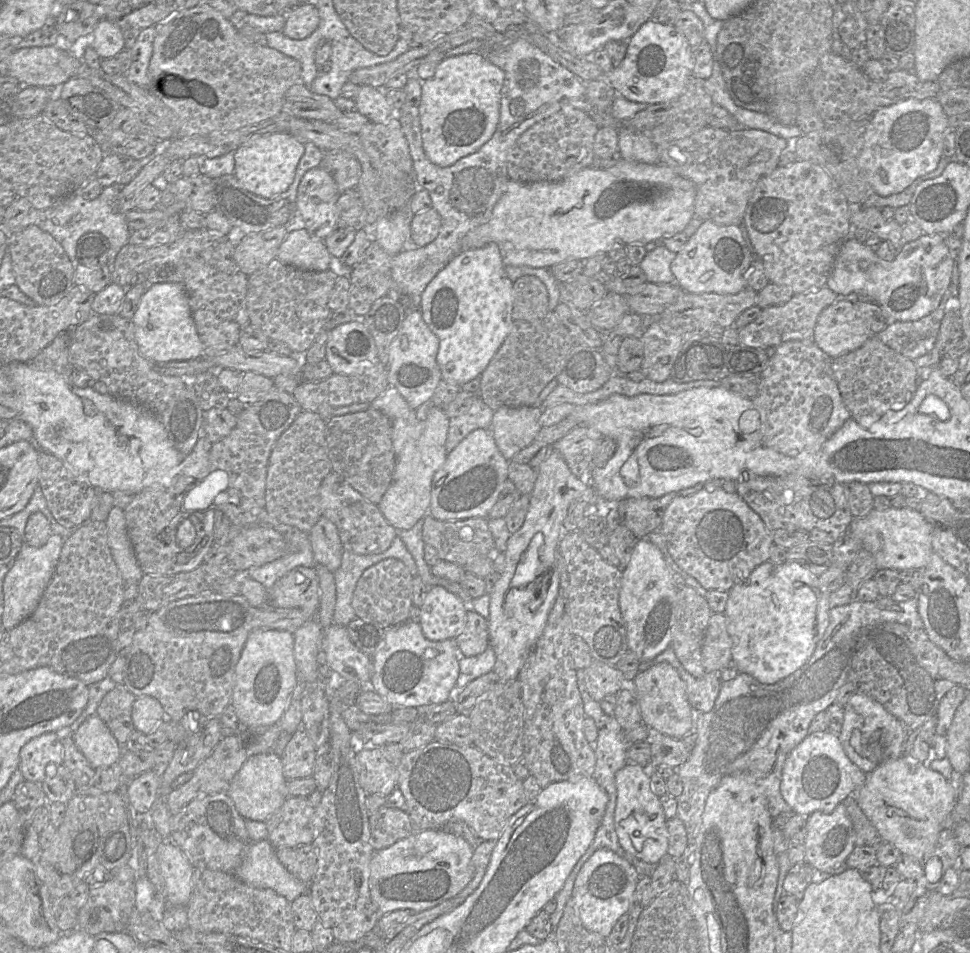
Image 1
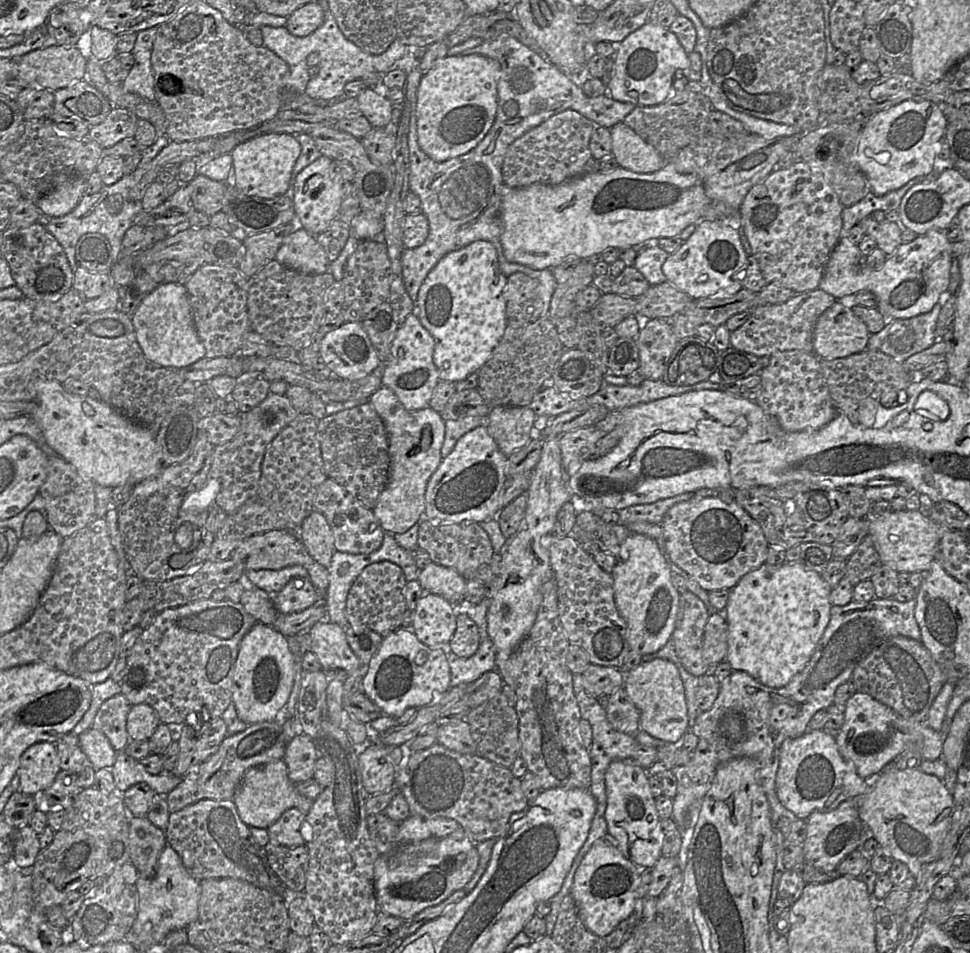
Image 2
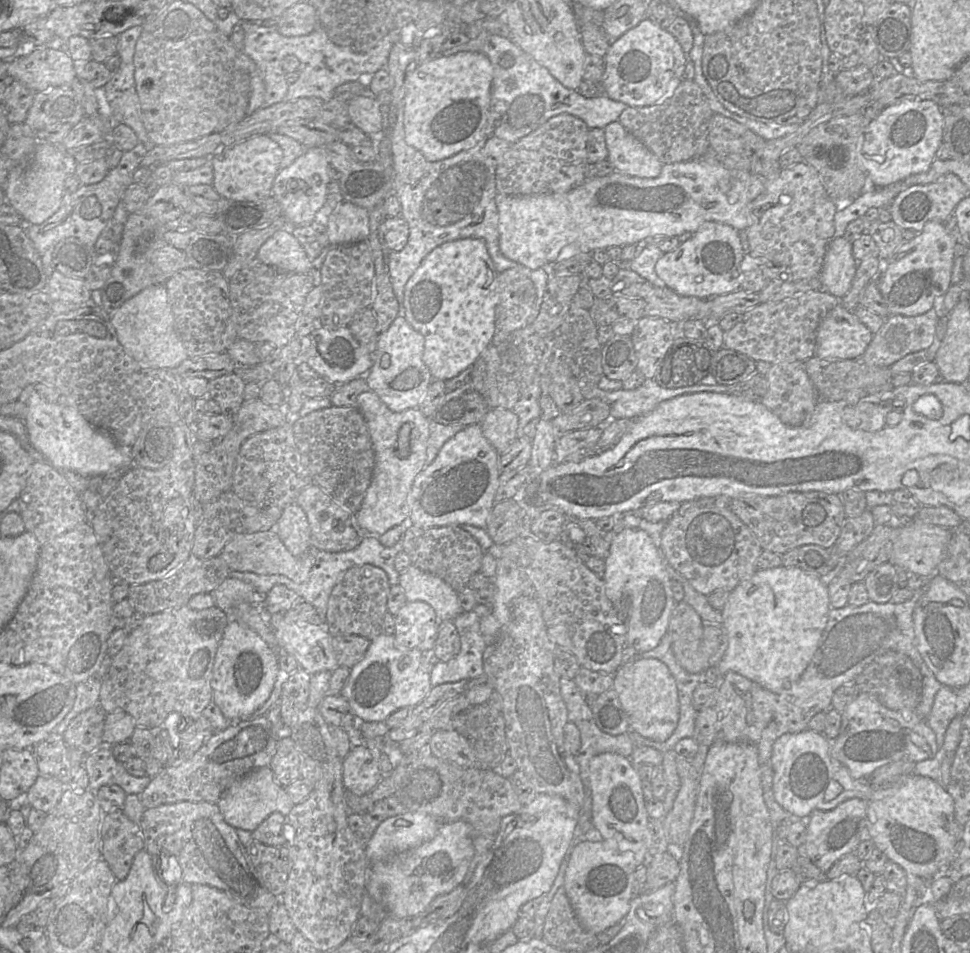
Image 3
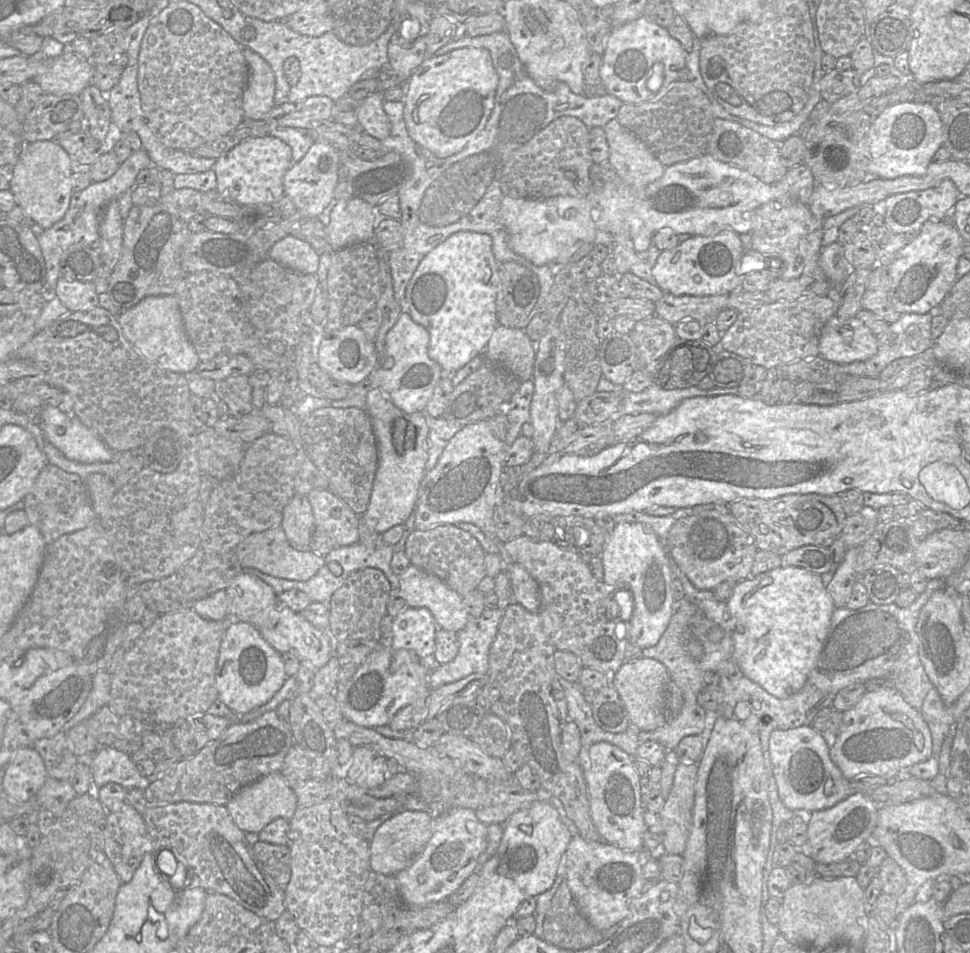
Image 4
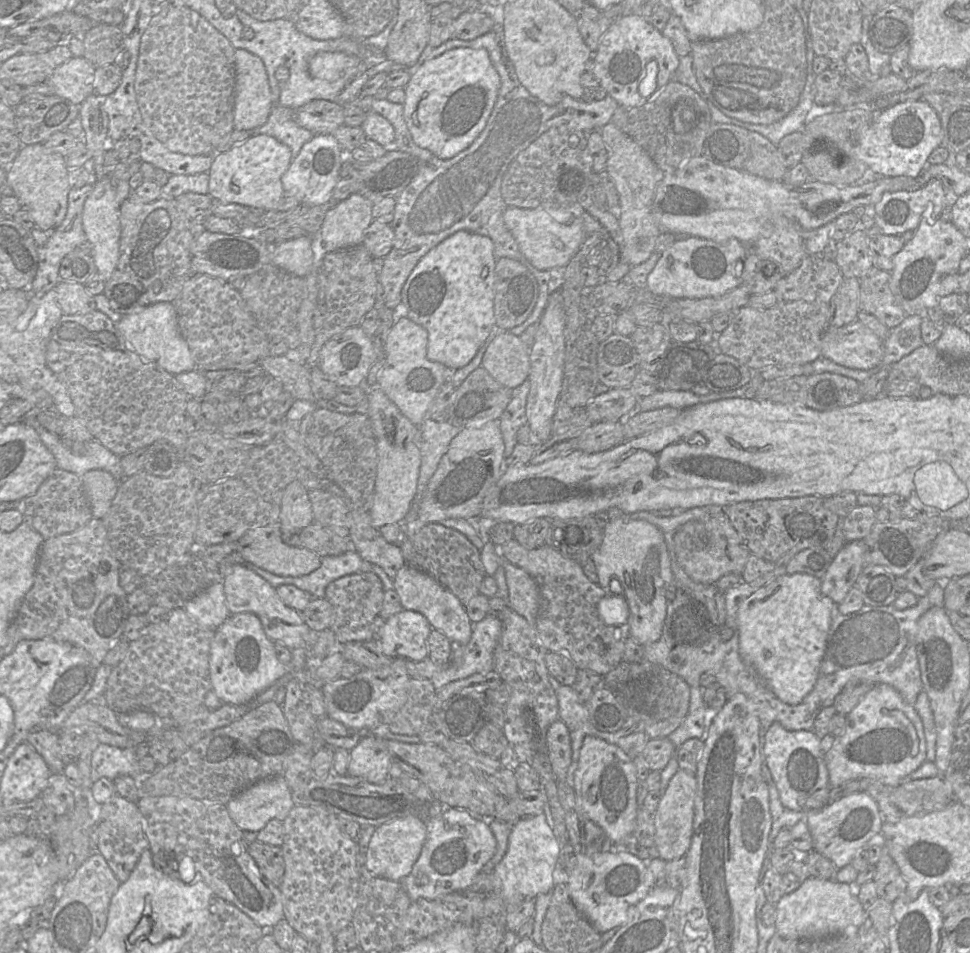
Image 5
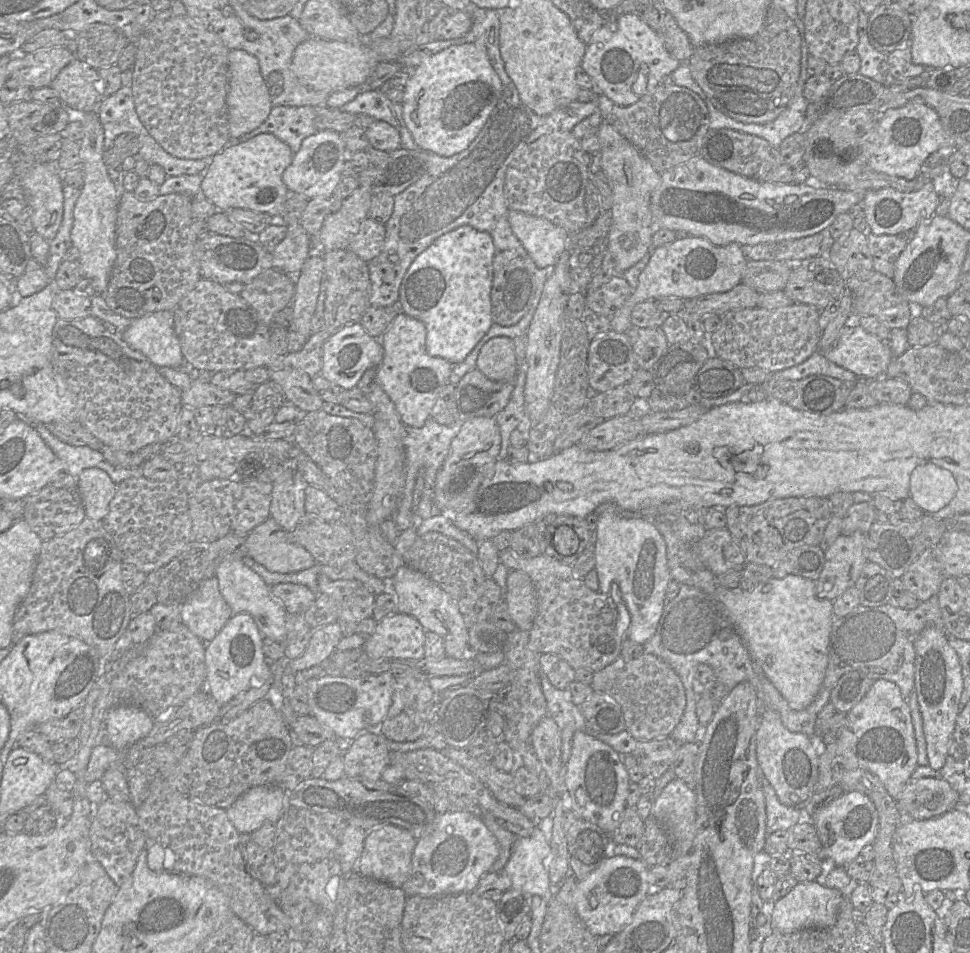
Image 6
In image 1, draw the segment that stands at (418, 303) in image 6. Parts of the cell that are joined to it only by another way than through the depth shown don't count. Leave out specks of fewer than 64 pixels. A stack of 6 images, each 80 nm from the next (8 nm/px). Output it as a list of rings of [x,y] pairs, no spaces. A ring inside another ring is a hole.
[[[497,244],[463,250],[455,255],[428,283],[421,294],[423,320],[439,339],[436,356],[442,379],[463,385],[480,377],[512,329],[513,282],[505,273],[505,265]]]

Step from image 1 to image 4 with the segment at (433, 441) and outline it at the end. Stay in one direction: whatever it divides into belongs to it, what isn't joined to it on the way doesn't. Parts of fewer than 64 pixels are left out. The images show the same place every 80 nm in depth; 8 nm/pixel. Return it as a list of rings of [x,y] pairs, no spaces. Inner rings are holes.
[[[379,388],[366,396],[366,411],[371,419],[378,450],[378,467],[367,510],[362,514],[365,523],[383,534],[398,524],[404,524],[415,511],[420,495],[421,481],[428,458],[429,428],[425,411],[405,413],[397,408]]]

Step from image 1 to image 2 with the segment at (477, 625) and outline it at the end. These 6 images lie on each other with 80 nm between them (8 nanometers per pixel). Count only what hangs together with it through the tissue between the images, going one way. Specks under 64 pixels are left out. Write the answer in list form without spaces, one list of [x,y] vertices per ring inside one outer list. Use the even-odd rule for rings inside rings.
[[[464,601],[456,605],[457,627],[448,643],[452,653],[461,658],[474,655],[479,647],[480,635],[476,623],[464,612]]]

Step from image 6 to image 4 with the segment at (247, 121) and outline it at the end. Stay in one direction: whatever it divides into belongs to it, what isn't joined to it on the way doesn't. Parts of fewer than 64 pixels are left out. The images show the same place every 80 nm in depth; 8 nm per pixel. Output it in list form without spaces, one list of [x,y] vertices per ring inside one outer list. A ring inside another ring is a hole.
[[[243,48],[248,64],[248,82],[243,95],[244,117],[262,120],[275,107],[275,77],[268,63],[249,48]]]

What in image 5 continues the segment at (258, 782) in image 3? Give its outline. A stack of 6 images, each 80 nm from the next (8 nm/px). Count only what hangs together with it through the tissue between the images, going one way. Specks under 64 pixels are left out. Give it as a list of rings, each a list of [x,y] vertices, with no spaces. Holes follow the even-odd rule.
[[[283,775],[260,780],[227,804],[230,818],[243,831],[258,832],[273,819],[283,821],[294,806]]]

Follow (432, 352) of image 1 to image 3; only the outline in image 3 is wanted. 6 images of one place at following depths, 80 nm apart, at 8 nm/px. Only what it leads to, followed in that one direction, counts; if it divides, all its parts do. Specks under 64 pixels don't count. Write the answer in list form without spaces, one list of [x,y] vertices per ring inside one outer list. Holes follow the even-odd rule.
[[[399,315],[389,329],[382,334],[382,355],[391,356],[388,368],[380,366],[381,354],[375,350],[375,360],[365,378],[370,391],[379,394],[383,402],[393,411],[402,412],[420,407],[433,377],[423,360],[424,336],[415,330],[404,315]]]

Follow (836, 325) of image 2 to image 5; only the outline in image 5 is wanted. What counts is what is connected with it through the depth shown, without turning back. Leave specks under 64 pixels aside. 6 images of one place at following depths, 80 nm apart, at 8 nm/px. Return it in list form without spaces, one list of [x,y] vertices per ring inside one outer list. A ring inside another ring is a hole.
[[[857,319],[842,327],[828,326],[820,342],[821,356],[838,365],[871,370],[883,358],[883,340]]]

